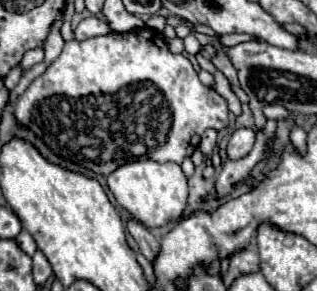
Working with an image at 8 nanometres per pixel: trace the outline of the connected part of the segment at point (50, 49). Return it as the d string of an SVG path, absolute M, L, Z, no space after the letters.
M59 20L59 24L55 24L55 28L51 30L51 36L49 36L47 42L45 42L45 48L43 48L43 50L45 50L45 60L43 60L45 66L49 66L51 62L55 62L57 56L61 54L61 50L63 50L65 40L63 40L59 28L61 28L61 20Z

